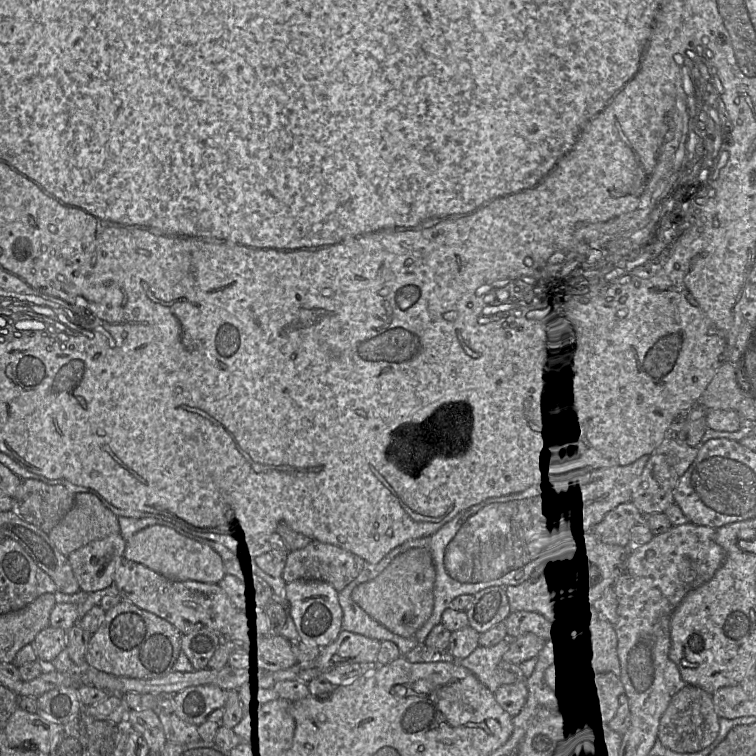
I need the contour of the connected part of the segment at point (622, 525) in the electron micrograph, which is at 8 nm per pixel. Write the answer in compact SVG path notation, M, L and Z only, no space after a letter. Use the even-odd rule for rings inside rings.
M628 502L608 512L592 534L606 546L628 547L630 530L640 515L640 510Z

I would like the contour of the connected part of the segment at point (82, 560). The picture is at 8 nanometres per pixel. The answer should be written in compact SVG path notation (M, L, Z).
M120 534L93 541L67 556L80 590L92 593L113 584L126 541Z

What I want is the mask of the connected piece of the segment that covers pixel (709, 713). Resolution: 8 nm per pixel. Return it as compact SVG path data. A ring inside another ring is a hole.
M685 686L673 697L660 720L658 742L676 753L697 753L714 743L719 729L720 718L714 709L712 694L699 687Z

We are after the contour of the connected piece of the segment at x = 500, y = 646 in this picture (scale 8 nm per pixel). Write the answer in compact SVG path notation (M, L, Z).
M507 635L494 646L478 646L468 657L456 661L472 671L478 680L494 693L501 685L497 677L496 667L503 661L504 653L516 638Z

